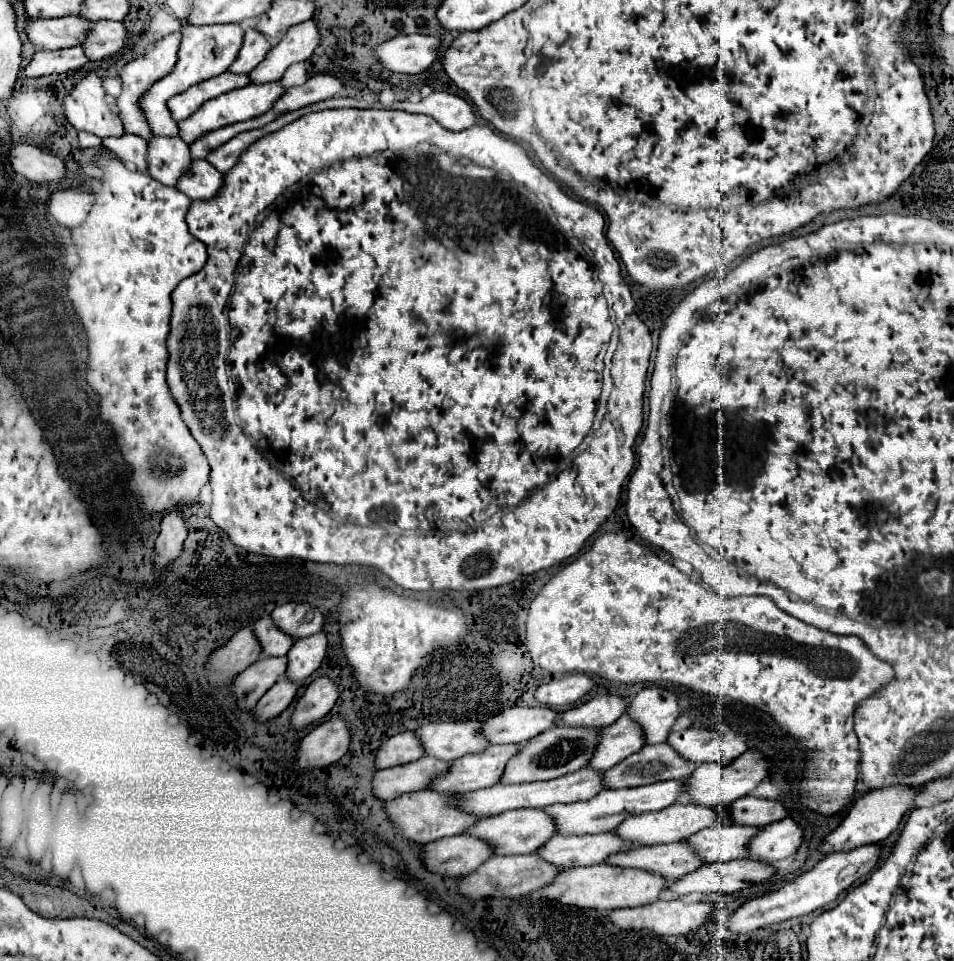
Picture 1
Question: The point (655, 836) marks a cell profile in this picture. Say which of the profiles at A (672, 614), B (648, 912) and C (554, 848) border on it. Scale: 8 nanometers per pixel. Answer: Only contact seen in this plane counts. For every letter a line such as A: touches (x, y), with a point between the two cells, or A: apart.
A: apart
B: apart
C: touches (622, 839)

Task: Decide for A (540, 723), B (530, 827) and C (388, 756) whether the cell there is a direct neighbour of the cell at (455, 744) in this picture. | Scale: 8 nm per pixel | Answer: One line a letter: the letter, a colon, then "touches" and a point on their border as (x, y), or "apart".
A: touches (482, 735)
B: apart
C: touches (418, 741)

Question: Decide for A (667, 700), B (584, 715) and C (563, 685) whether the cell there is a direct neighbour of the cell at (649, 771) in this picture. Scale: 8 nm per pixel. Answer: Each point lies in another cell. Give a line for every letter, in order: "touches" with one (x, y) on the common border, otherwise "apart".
A: touches (654, 744)
B: apart
C: apart

